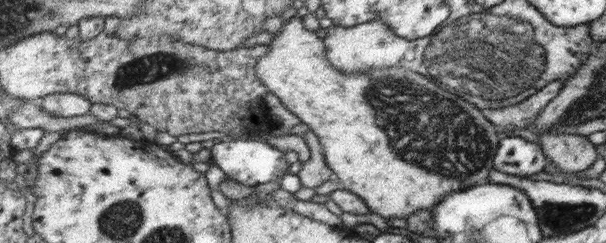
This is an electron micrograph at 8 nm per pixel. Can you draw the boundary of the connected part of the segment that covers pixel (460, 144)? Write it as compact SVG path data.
M297 16L284 21L281 29L282 31L273 35L273 40L270 43L270 53L258 61L258 78L261 78L261 81L269 88L272 94L280 98L288 110L294 112L303 121L304 125L307 125L311 131L314 131L319 136L327 163L338 176L339 182L343 183L350 192L363 198L372 213L379 214L385 219L408 219L411 214L419 210L432 210L444 198L444 194L448 194L448 190L450 192L458 192L458 190L466 190L470 186L480 186L480 184L485 185L488 182L488 178L493 174L493 170L496 169L494 159L497 157L496 152L500 148L501 140L496 126L482 114L482 109L472 104L466 98L456 96L456 92L446 90L433 78L428 78L423 74L418 74L405 68L383 68L383 70L374 68L366 73L351 72L350 74L338 70L328 60L325 40L318 38L316 31L306 30L306 26L302 24L302 19Z

